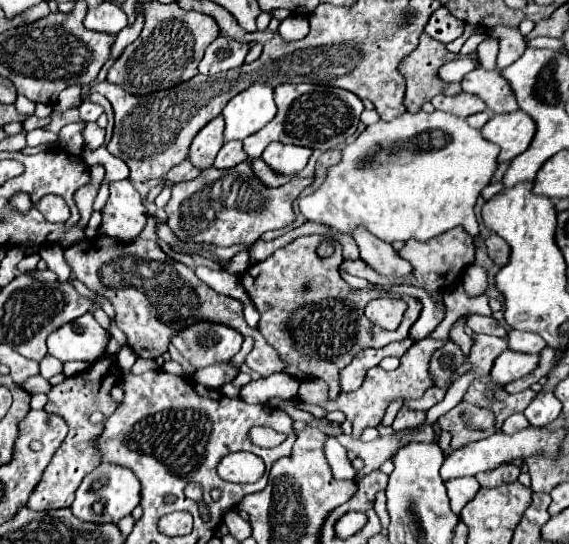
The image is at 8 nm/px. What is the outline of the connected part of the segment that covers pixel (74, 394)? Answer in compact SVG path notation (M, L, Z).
M103 357L97 363L93 363L89 367L89 371L83 371L83 373L79 373L75 377L65 379L63 383L55 385L47 393L49 401L45 405L45 411L61 415L69 423L69 435L61 443L57 453L53 455L47 469L43 471L41 481L37 483L37 487L31 491L29 501L27 501L29 509L47 511L47 509L71 507L71 503L75 499L75 491L77 491L79 483L83 481L83 477L89 475L101 463L97 451L93 449L93 439L101 433L101 425L91 425L89 415L93 411L101 411L103 415L109 415L117 407L117 403L111 399L109 391L119 381L119 377L121 377L121 373L117 371L115 363L111 359L107 359L107 357Z

